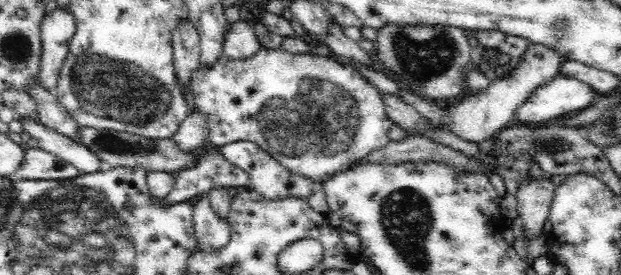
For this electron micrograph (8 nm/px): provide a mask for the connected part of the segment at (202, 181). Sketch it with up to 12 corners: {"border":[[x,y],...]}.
{"border":[[208,145],[199,164],[176,173],[167,204],[214,186],[251,186],[249,173]]}

